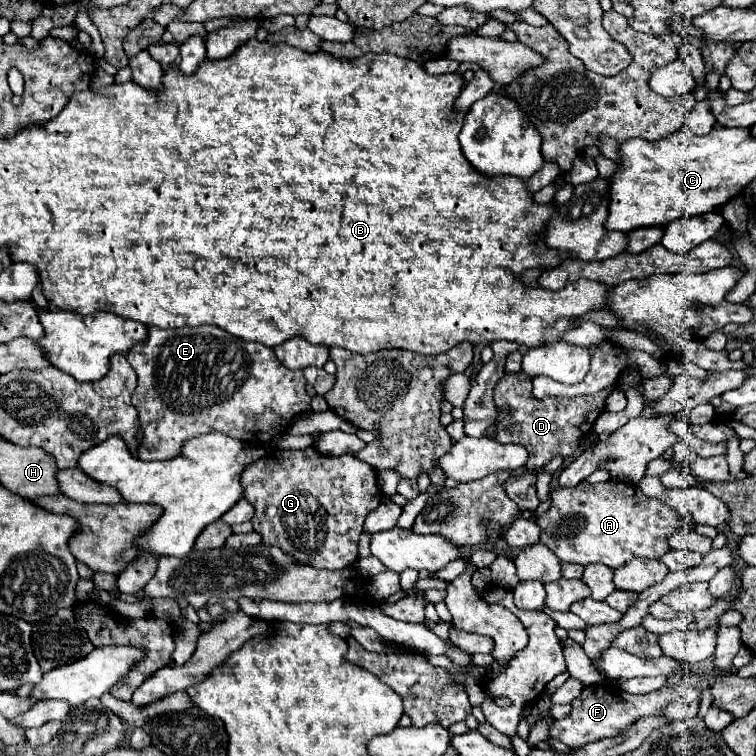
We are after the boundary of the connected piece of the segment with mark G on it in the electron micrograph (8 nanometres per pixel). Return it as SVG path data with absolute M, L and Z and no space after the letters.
M313 447L301 451L275 451L271 457L255 461L247 467L247 473L243 473L243 489L247 493L245 499L255 507L255 517L251 523L263 537L265 547L275 545L297 563L327 571L339 571L351 567L357 561L357 545L363 531L363 521L373 509L377 509L383 499L375 469L371 465L359 461L355 455L325 457Z

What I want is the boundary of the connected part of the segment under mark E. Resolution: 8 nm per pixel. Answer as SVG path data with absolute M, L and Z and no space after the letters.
M213 325L149 329L147 341L135 345L135 349L127 353L127 361L137 373L133 405L139 413L139 423L145 435L143 447L139 449L143 461L169 461L181 455L179 451L185 441L209 431L221 431L239 441L257 439L257 445L267 445L283 435L297 415L311 411L311 397L305 391L307 381L301 371L283 369L271 347L247 343Z

